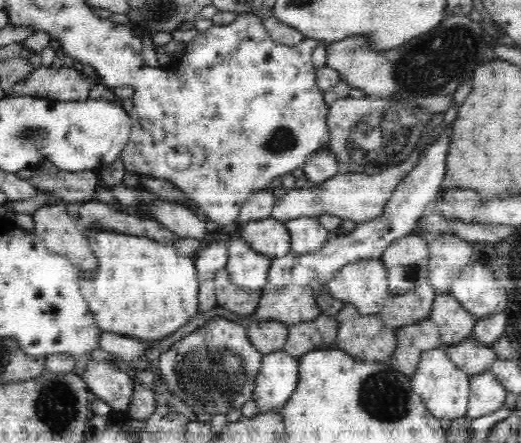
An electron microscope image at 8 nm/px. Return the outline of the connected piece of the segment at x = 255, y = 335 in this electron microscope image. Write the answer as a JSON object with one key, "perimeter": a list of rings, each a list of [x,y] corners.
{"perimeter":[[[275,320],[253,322],[247,329],[247,337],[257,351],[269,354],[283,350],[288,338],[289,326]]]}

